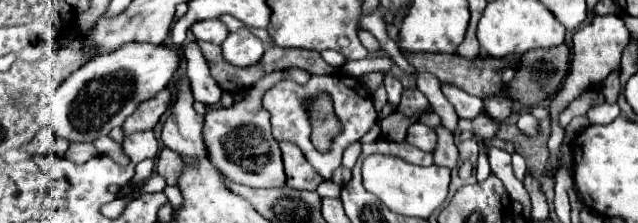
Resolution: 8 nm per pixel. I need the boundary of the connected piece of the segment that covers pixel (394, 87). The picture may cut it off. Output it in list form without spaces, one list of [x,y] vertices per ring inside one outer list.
[[[386,75],[386,91],[388,91],[388,103],[392,103],[394,107],[400,103],[400,95],[402,95],[402,85],[394,75]]]

